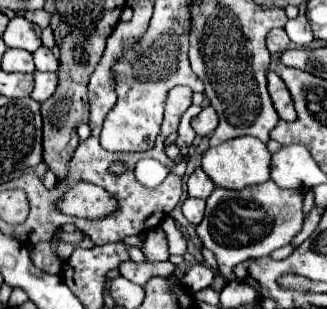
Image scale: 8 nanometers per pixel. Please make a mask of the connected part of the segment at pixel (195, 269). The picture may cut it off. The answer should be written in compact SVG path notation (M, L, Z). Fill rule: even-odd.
M196 263L186 271L182 285L184 285L184 289L188 289L188 293L196 293L196 291L208 287L212 283L212 277L214 277L214 271L208 265Z

